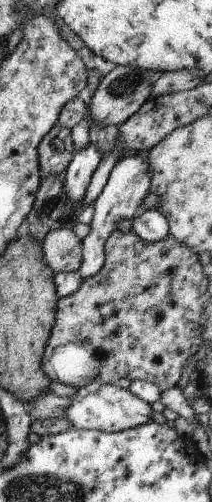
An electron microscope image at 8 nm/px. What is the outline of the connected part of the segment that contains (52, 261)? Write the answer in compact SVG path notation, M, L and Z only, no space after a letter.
M66 227L49 231L43 239L43 253L46 265L54 273L76 272L81 268L81 239Z

